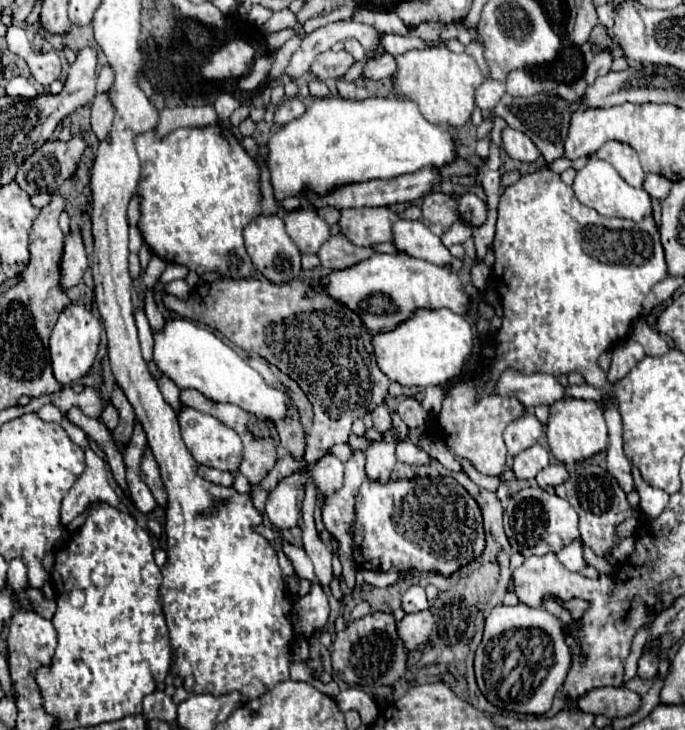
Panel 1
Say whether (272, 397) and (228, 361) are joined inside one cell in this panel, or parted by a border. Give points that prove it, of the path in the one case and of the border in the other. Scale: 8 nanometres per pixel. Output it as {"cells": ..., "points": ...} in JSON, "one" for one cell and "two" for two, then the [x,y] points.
{"cells":"one","points":[[244,387]]}

